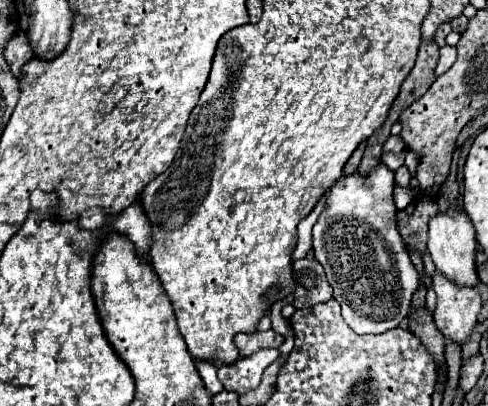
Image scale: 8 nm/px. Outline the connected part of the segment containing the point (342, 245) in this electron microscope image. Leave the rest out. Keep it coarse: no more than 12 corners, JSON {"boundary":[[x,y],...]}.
{"boundary":[[394,172],[340,176],[312,248],[356,334],[408,316]]}

